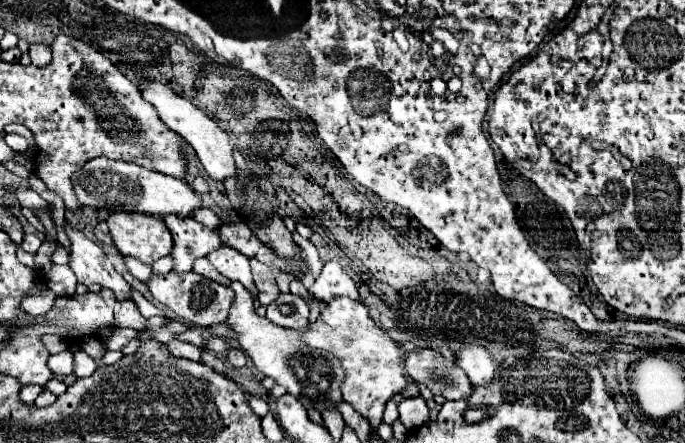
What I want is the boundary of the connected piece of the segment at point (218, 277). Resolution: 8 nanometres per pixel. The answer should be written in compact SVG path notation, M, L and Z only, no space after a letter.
M200 258L200 260L196 260L196 264L194 264L194 268L192 268L196 274L202 274L202 276L206 276L206 278L210 278L210 280L214 280L214 282L218 282L218 284L222 284L222 286L230 286L230 280L226 278L226 276L222 276L218 270L214 270L212 268L212 264L206 260L206 258Z

